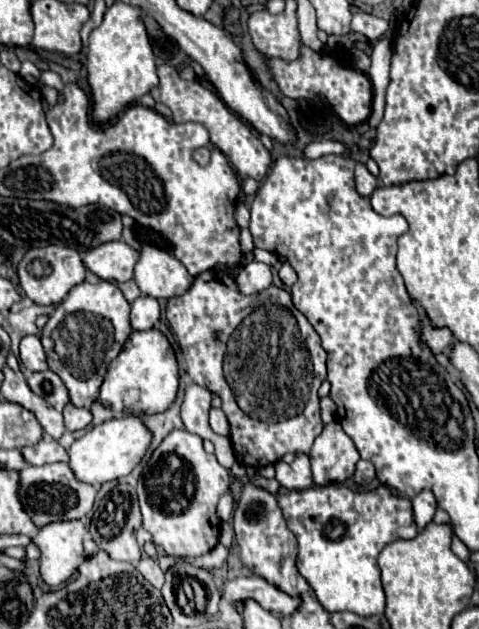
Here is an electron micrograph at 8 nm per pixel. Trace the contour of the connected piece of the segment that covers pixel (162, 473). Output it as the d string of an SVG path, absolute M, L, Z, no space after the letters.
M176 429L152 453L138 479L138 501L144 517L142 527L168 555L200 557L214 549L220 539L216 505L228 485L228 469L224 469L214 455L204 451L202 437L186 429Z

